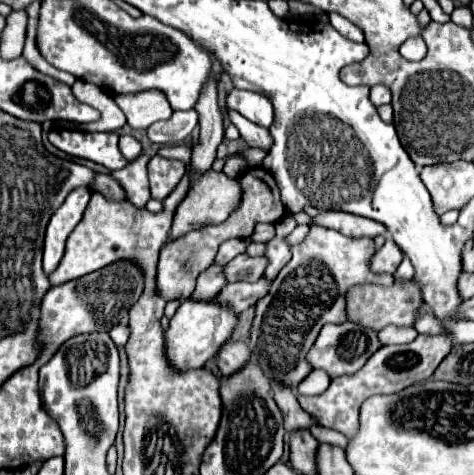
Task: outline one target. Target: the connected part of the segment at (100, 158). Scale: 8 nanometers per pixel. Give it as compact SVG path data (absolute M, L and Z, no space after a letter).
M53 130L51 144L69 156L79 156L107 166L109 170L119 170L127 164L117 148L119 136L115 132L69 132Z

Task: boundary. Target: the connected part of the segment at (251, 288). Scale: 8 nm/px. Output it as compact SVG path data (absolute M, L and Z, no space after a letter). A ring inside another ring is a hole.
M261 276L257 282L235 282L235 284L227 284L221 292L219 292L219 300L221 302L229 302L235 312L243 312L249 306L255 306L255 302L269 294L271 290L271 280L267 280L265 276Z

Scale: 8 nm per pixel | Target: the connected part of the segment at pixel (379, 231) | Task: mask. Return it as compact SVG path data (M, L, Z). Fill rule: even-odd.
M333 210L321 212L319 216L313 218L313 222L319 226L327 226L337 232L343 232L345 236L351 236L351 238L377 238L387 234L383 224L363 216L347 214L347 212L333 212Z

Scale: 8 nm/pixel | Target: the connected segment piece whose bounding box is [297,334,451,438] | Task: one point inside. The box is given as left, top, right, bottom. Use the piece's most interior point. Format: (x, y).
(392, 368)

